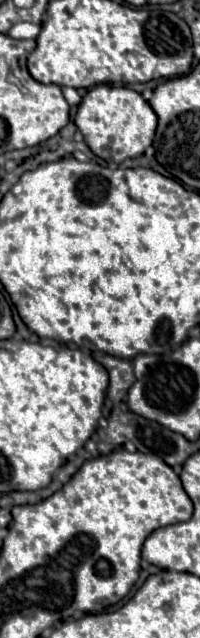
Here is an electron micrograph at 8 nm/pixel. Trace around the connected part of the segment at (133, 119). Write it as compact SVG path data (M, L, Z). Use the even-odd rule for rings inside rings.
M100 84L88 90L88 94L82 98L74 124L96 156L108 164L122 164L126 158L140 156L152 144L156 132L156 114L150 104L132 88Z

